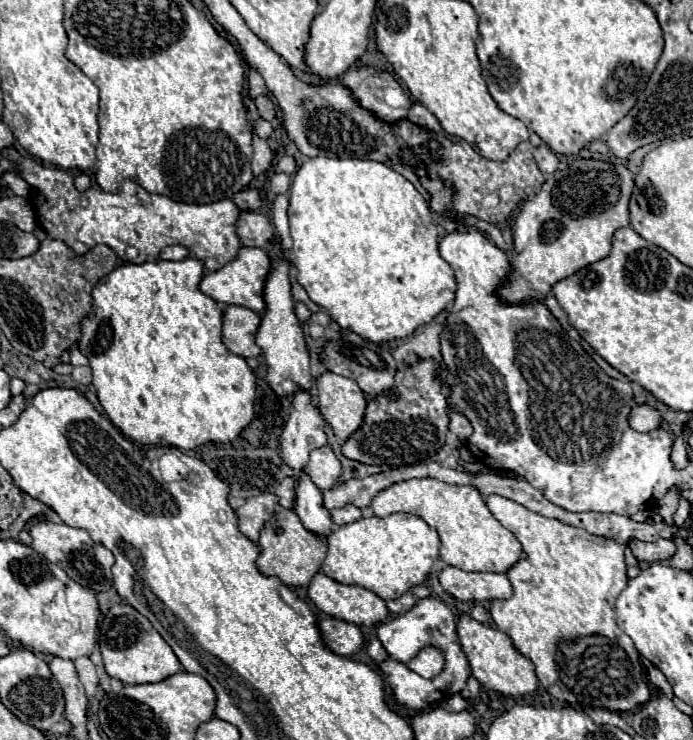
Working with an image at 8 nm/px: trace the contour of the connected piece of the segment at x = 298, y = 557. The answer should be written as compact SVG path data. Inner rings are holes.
M284 508L274 512L270 520L264 524L258 548L260 554L256 560L256 568L260 570L260 574L276 576L286 586L308 586L326 556L324 540L302 528L294 510L284 510Z

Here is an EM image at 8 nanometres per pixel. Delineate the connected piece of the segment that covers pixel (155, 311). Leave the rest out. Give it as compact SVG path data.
M186 258L180 262L168 262L168 260L154 260L154 262L144 262L144 264L122 264L114 268L108 276L104 276L92 290L92 308L90 312L82 318L80 326L80 340L78 340L78 350L88 358L90 368L92 368L92 384L96 388L96 396L106 412L106 416L112 420L116 428L122 430L126 438L132 442L138 442L142 446L174 446L178 450L196 450L198 446L206 442L214 444L226 444L234 440L254 418L254 398L256 398L256 378L252 370L248 368L246 360L228 352L226 346L222 344L220 338L220 328L222 328L222 310L220 306L204 296L198 290L198 282L204 276L204 264L196 258Z

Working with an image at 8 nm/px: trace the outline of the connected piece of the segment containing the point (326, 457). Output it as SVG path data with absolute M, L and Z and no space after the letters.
M322 446L310 452L310 460L304 466L304 470L322 492L330 490L338 482L338 476L342 474L342 466L330 446Z

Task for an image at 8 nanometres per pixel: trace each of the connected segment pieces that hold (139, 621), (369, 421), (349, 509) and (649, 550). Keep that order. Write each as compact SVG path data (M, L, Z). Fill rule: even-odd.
M114 604L100 624L100 652L104 668L110 678L118 678L122 684L146 684L162 682L164 678L182 670L172 648L162 640L156 628L128 604Z
M436 358L418 360L404 370L396 370L392 392L382 392L368 402L364 420L342 444L342 454L350 460L378 466L406 466L432 460L446 442L450 422L440 372L442 362Z
M352 504L346 506L346 508L338 508L338 510L330 510L332 514L332 520L336 526L344 526L344 524L350 524L350 522L356 522L362 518L362 512L360 508L354 508Z
M630 540L628 546L638 562L648 562L648 564L668 560L676 552L676 544L672 540L658 540L658 542Z

